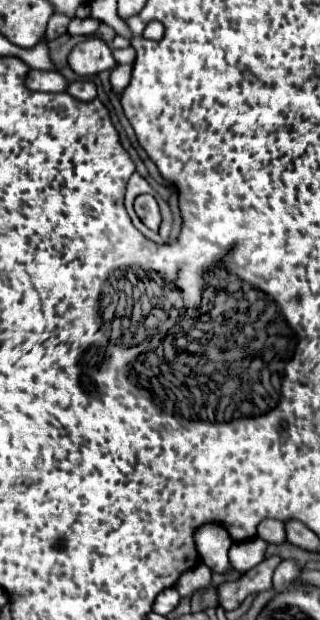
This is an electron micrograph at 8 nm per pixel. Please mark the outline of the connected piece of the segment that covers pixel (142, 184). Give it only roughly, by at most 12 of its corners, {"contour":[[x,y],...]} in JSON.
{"contour":[[135,172],[127,184],[125,208],[133,226],[153,242],[161,242],[157,232],[147,230],[133,208],[135,196],[153,194],[147,180]]}

